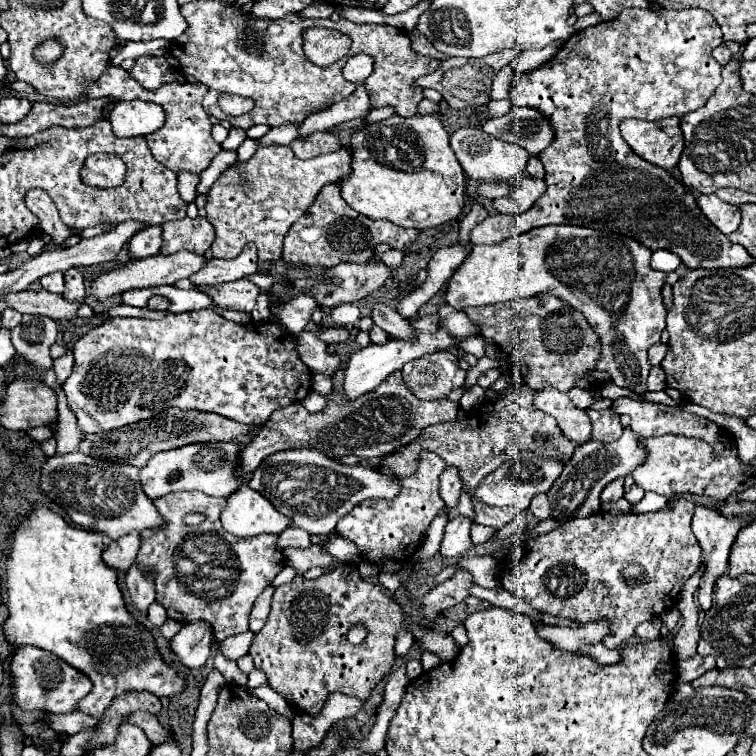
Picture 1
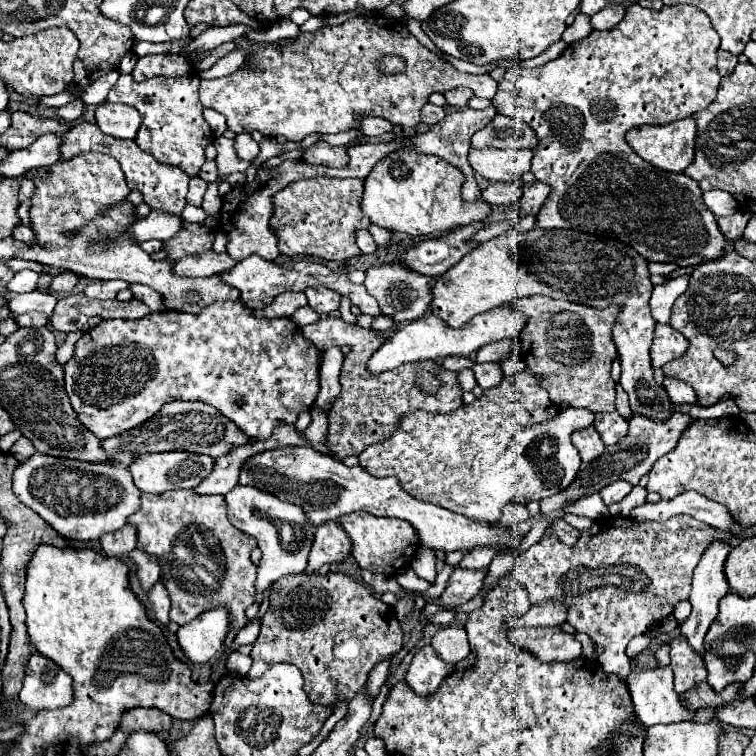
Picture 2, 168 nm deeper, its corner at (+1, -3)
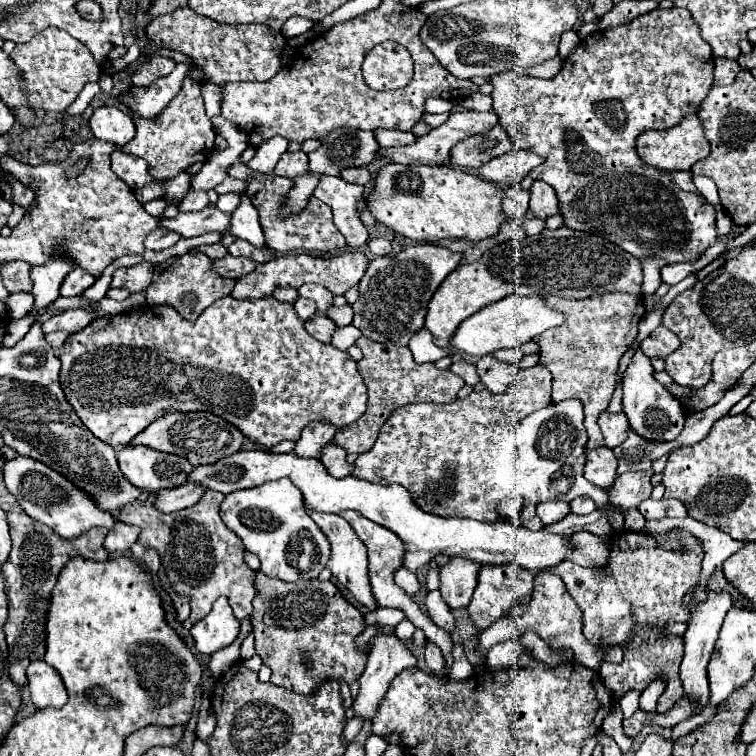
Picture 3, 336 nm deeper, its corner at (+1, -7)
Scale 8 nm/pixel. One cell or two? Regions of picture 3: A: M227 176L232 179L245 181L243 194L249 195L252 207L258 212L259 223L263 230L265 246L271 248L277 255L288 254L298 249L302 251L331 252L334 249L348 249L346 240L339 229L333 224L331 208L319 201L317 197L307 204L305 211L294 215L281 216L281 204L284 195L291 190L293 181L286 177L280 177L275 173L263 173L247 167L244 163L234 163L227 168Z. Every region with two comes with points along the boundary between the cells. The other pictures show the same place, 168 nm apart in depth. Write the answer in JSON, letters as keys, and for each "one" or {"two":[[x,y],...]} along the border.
{"A":"one"}

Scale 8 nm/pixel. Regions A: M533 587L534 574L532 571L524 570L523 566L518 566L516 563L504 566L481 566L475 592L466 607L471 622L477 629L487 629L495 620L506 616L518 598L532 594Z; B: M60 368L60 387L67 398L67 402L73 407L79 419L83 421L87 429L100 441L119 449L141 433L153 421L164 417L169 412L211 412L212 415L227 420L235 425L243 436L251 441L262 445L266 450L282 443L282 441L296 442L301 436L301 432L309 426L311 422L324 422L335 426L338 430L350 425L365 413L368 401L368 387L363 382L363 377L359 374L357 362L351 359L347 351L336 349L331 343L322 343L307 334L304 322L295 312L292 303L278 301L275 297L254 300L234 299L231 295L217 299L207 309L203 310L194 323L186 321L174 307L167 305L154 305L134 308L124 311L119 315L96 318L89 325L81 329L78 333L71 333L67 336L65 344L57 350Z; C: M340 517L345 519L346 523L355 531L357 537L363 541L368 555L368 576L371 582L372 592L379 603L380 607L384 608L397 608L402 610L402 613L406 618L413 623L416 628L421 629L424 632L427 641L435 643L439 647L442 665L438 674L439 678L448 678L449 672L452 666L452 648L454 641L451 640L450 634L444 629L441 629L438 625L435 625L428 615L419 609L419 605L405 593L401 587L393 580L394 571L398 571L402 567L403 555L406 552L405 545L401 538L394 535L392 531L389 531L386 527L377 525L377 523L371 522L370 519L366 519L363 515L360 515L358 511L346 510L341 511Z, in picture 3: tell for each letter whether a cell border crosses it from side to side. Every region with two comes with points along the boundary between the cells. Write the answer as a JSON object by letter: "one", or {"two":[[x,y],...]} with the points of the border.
{"A":"one","B":"one","C":"one"}

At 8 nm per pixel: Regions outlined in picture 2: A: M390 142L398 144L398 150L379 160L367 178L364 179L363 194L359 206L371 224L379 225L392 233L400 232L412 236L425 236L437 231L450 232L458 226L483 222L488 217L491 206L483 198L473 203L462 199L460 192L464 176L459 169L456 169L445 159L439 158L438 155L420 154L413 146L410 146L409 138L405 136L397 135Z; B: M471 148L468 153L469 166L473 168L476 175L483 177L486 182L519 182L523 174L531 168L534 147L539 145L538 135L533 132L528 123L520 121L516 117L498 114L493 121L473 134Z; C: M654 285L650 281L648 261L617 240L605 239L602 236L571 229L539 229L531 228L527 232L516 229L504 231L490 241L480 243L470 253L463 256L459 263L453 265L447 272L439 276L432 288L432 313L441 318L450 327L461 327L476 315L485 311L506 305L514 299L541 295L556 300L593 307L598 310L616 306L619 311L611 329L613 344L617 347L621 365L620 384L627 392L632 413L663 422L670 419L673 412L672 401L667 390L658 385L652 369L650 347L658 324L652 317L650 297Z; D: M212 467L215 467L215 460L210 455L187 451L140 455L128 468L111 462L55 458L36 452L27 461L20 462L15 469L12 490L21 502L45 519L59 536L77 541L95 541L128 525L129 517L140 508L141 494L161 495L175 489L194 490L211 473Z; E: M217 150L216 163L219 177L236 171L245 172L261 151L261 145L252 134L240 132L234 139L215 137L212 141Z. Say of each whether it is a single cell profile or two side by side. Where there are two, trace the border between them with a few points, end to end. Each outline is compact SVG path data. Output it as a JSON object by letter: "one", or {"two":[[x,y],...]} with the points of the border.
{"A":"one","B":{"two":[[471,146],[497,148],[524,147],[531,149]]},"C":"one","D":{"two":[[128,468],[132,481],[142,493]]},"E":{"two":[[235,138],[234,149],[242,158],[250,161]]}}

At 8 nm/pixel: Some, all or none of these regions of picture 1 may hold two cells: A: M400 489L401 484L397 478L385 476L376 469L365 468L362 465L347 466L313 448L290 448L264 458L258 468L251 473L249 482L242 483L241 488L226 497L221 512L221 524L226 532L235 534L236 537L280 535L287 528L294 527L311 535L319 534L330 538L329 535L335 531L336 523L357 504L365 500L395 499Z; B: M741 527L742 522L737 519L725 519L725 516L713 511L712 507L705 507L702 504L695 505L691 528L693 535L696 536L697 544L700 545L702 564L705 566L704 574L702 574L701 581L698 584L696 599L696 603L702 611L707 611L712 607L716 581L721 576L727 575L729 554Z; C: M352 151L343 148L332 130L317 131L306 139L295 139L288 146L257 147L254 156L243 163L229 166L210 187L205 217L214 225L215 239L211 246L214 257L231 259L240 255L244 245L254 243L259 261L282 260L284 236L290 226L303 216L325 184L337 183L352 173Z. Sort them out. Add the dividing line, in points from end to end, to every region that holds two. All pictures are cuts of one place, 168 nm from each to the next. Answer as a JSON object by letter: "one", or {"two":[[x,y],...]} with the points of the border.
{"A":{"two":[[247,483],[248,486],[259,491],[281,513],[287,515],[292,520],[292,526]]},"B":"one","C":{"two":[[289,144],[291,151],[302,159],[336,151],[342,147]]}}

